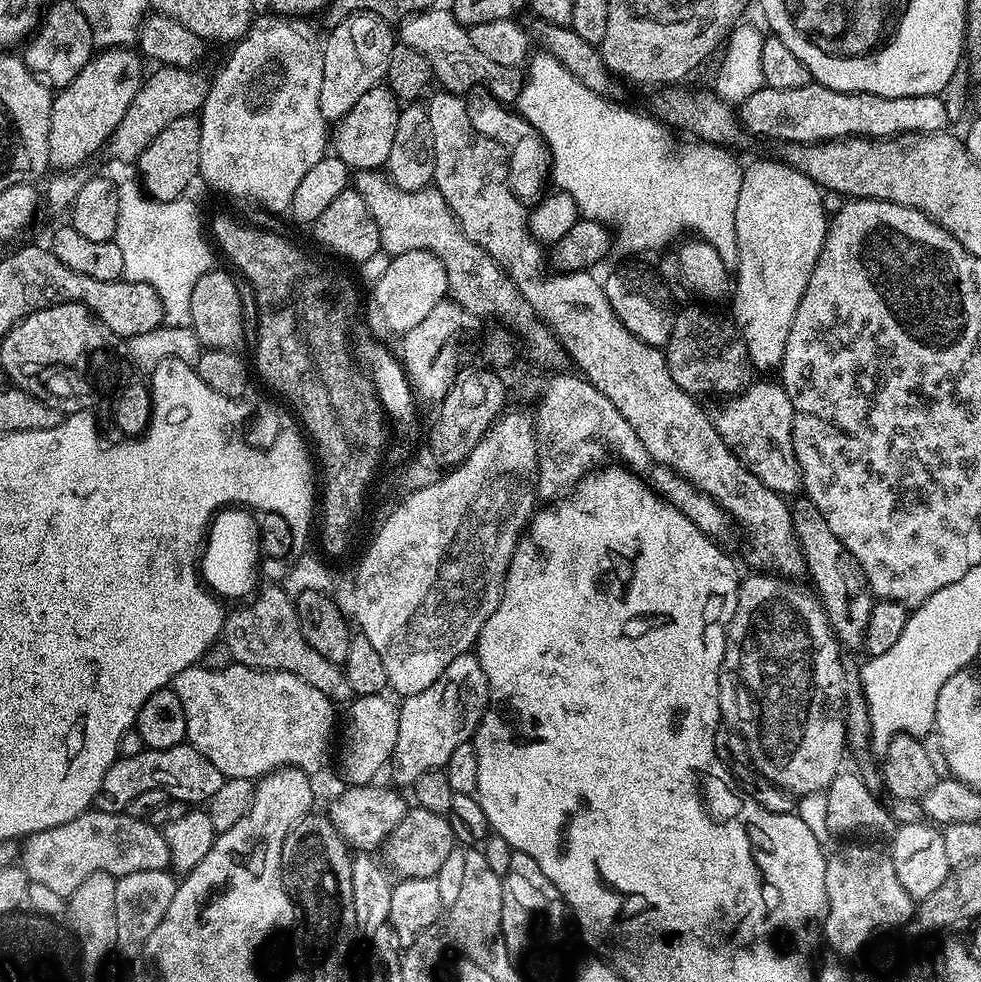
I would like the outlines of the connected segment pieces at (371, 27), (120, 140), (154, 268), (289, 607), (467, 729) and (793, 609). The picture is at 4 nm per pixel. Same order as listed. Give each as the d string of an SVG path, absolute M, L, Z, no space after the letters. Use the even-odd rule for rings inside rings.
M355 12L350 14L338 26L334 26L323 41L324 61L322 62L322 118L326 122L335 122L347 112L371 88L384 80L386 66L390 62L390 50L394 43L394 32L389 21L373 12Z
M163 66L155 69L153 76L149 75L140 85L138 94L134 94L134 102L130 102L130 110L122 122L114 130L114 134L108 140L106 152L109 152L120 164L135 165L139 161L142 150L174 122L174 118L183 116L196 116L204 106L204 99L208 93L209 77L196 72L195 67L190 68L166 68Z
M132 180L118 184L118 226L114 239L118 250L122 250L124 276L154 286L158 298L162 298L165 325L189 326L194 282L213 267L209 241L204 241L206 228L200 225L200 212L188 198L153 200Z
M283 587L272 588L269 592L264 592L249 608L240 608L231 617L225 619L224 631L222 633L223 643L227 644L233 654L235 663L244 664L247 668L259 668L262 672L289 672L322 690L329 700L339 702L339 700L351 701L354 693L351 682L348 681L348 673L341 665L327 660L318 650L314 650L308 640L304 637L304 626L301 613L295 608L293 597L288 594Z
M469 654L454 658L454 662L450 662L446 678L437 680L435 684L431 684L429 688L422 690L416 696L407 697L400 709L401 726L394 757L397 778L402 783L412 786L422 777L447 766L455 751L465 747L475 737L485 719L484 711L488 708L488 699L491 701L493 696L492 687L488 684L486 670L482 666L479 655Z
M775 574L745 575L740 582L740 597L732 620L726 625L724 638L724 665L720 667L720 714L731 727L740 733L740 737L748 744L752 761L756 768L767 780L772 780L779 788L792 793L797 798L808 794L823 792L830 786L830 782L842 770L840 764L844 760L846 749L846 689L844 687L845 657L840 657L842 645L836 638L836 632L828 620L824 604L820 597L807 583L797 582L792 578L785 578Z

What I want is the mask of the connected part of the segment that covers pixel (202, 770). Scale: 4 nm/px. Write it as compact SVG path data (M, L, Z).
M185 742L166 750L149 748L134 758L120 756L105 774L102 792L114 803L124 806L131 806L138 794L146 794L150 790L162 790L169 793L173 801L189 806L204 806L211 802L218 790L222 790L225 779L210 758L198 754L196 748Z

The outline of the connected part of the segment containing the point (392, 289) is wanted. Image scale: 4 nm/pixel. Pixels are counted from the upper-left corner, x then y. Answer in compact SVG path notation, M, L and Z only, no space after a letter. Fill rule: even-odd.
M410 250L391 257L387 262L388 269L377 278L372 293L366 296L368 327L381 342L404 337L448 296L446 266L432 252Z

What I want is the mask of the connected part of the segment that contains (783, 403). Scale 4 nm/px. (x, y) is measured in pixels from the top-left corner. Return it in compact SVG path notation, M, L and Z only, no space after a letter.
M757 379L748 384L742 394L729 399L712 416L712 424L718 430L722 442L730 446L737 458L759 478L770 486L770 490L781 494L799 493L802 488L800 466L792 441L794 406L786 394L783 383L775 379Z

